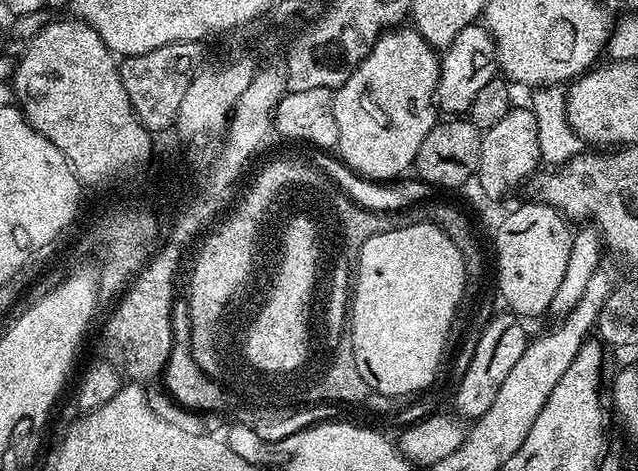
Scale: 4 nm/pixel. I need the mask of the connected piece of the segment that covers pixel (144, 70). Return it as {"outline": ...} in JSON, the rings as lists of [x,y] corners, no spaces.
{"outline":[[[177,42],[156,48],[152,52],[121,59],[118,67],[120,80],[123,81],[135,116],[149,131],[166,130],[169,126],[171,129],[175,125],[180,100],[184,100],[184,92],[188,92],[190,81],[199,69],[202,48],[196,42]]]}

